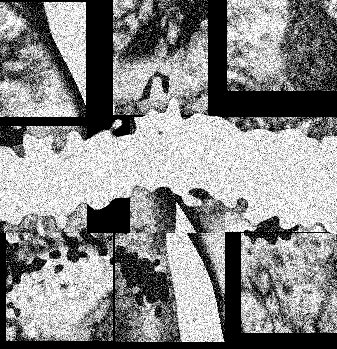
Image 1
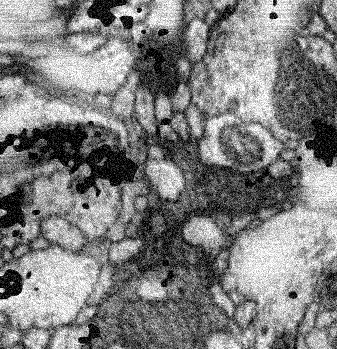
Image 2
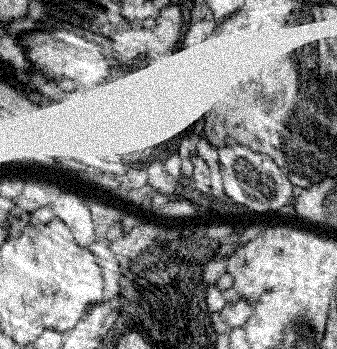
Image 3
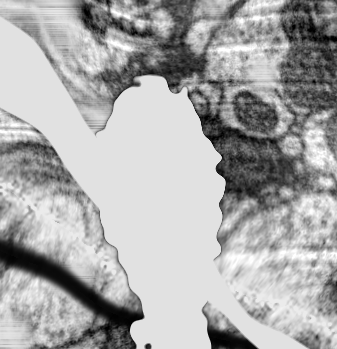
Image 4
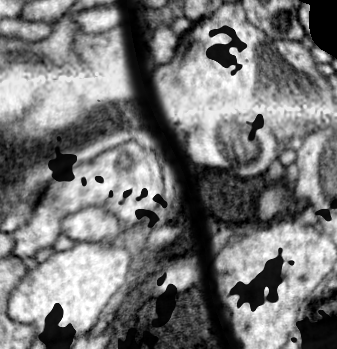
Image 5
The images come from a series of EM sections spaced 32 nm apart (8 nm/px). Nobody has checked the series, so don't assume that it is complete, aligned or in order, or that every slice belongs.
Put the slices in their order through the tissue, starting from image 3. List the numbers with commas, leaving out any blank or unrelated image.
3, 4, 2, 5, 1

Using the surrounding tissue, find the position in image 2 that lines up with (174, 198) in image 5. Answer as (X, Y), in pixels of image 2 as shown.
(133, 215)

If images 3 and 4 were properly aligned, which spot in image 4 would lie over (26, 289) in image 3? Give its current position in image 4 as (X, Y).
(23, 304)

